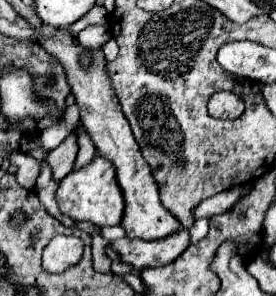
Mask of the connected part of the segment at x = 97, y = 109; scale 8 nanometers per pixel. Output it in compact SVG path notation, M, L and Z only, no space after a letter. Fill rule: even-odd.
M59 30L51 40L41 42L43 48L53 54L67 70L67 80L71 84L71 92L75 96L75 102L79 104L81 110L81 126L87 130L87 134L93 138L97 150L101 156L109 158L115 164L117 170L117 182L123 190L125 196L125 214L123 214L123 228L127 232L127 238L135 240L161 240L171 234L175 234L181 224L179 220L163 208L159 202L159 188L151 176L149 164L143 160L139 152L139 144L133 138L131 126L127 124L127 118L123 116L119 108L119 100L111 88L109 76L105 72L105 56L101 50L91 50L93 54L93 64L91 68L81 68L79 66L79 54L85 50L67 30Z

